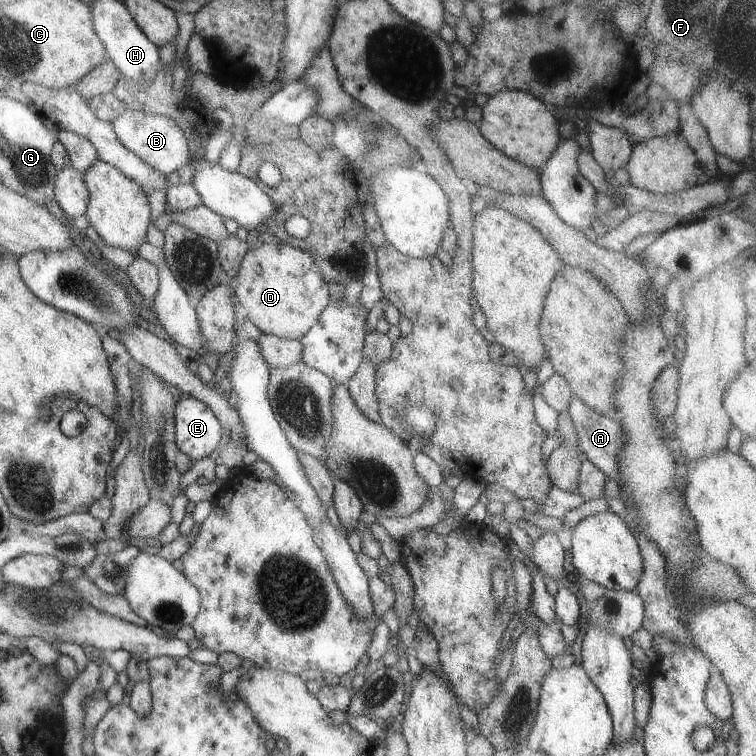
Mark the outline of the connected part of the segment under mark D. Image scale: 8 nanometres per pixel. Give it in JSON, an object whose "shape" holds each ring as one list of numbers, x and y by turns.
{"shape":[[265,240,248,249,232,282,241,316,254,323,263,334,302,339,331,302,328,283,324,282,314,259,311,253,299,246,273,240]]}

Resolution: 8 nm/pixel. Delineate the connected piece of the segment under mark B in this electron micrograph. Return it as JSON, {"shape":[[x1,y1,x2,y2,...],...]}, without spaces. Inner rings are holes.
{"shape":[[128,109,120,114,114,122,114,130,118,140,131,150,138,158,142,158,153,170,168,175,178,170,190,160,190,145,186,140,186,132,180,122,172,116,155,115,142,111]]}

